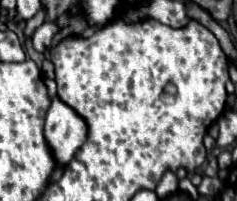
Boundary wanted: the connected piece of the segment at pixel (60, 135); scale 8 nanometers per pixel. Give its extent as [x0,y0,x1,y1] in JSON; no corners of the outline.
[44,97,86,167]

